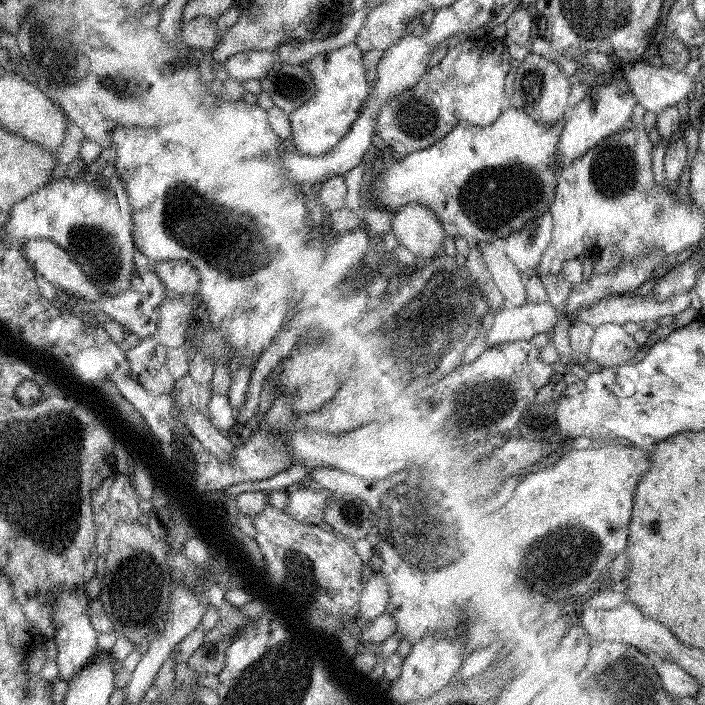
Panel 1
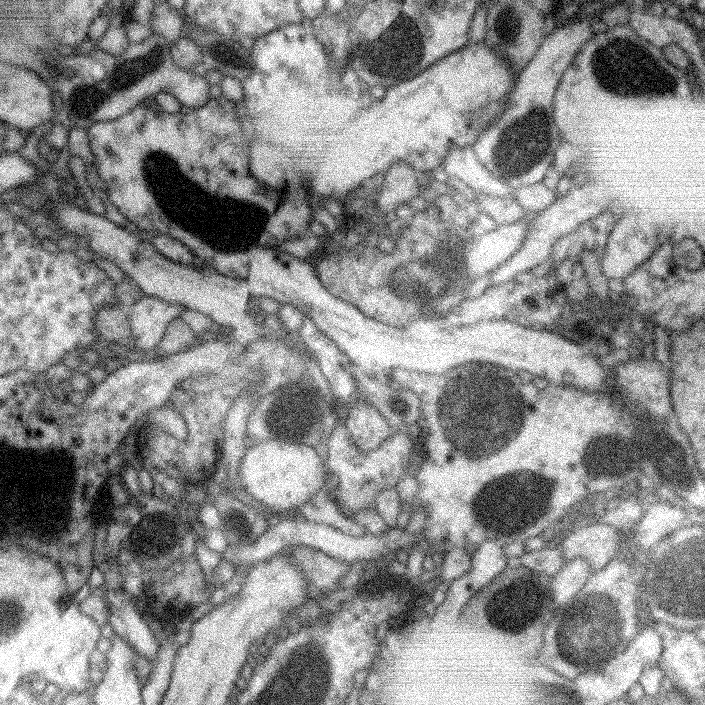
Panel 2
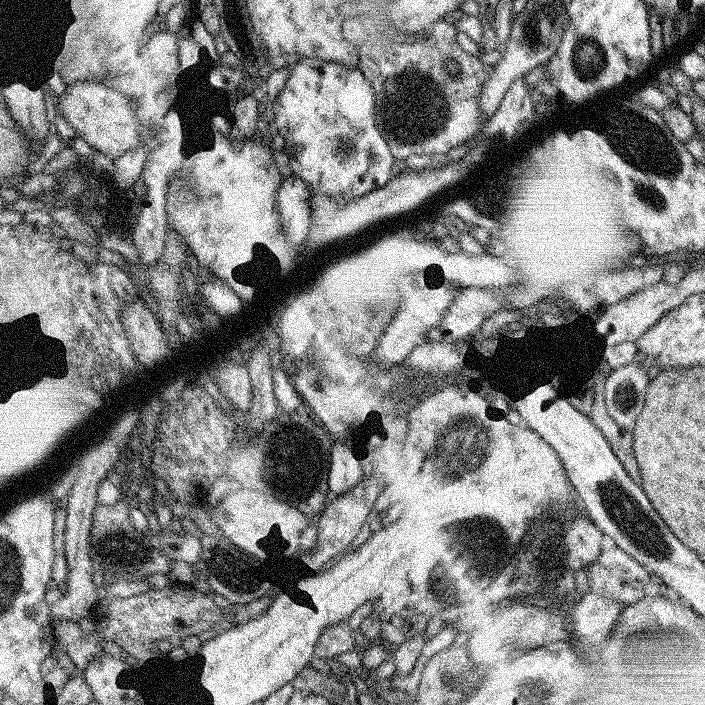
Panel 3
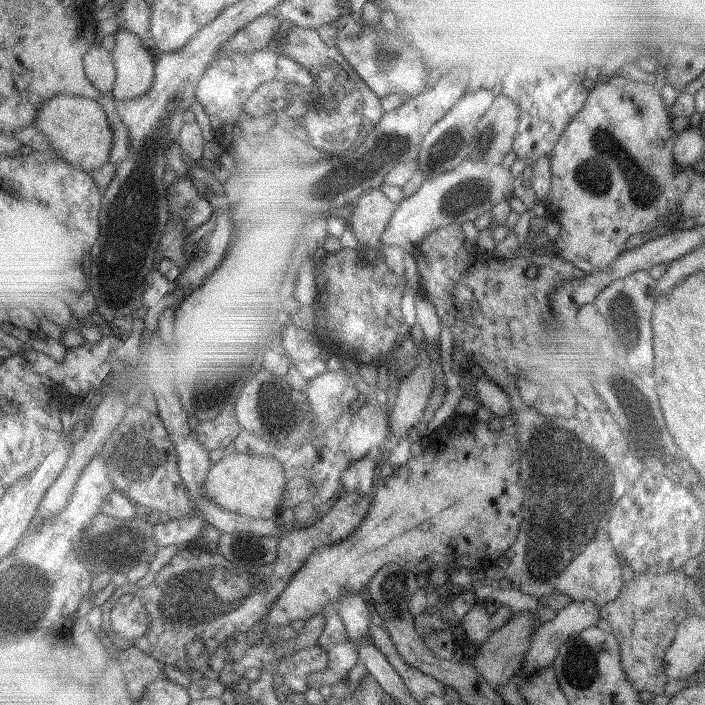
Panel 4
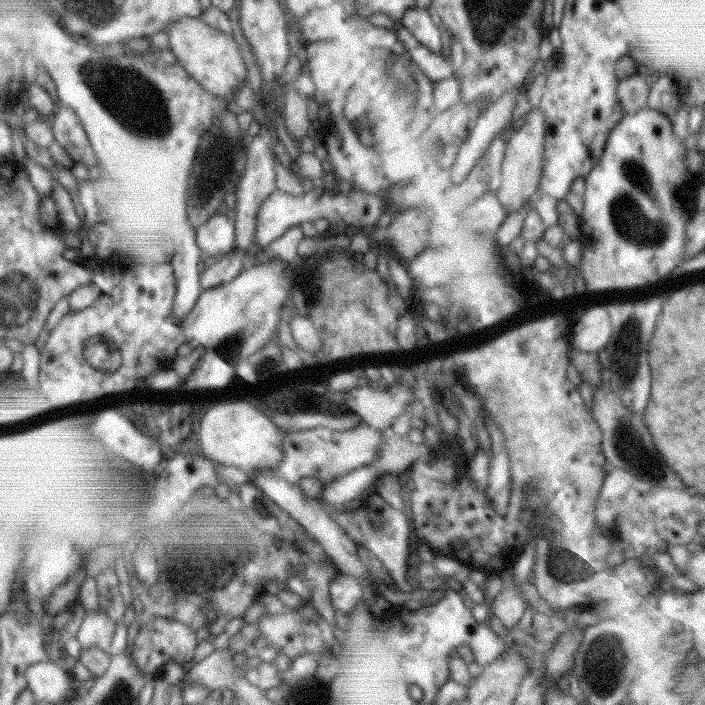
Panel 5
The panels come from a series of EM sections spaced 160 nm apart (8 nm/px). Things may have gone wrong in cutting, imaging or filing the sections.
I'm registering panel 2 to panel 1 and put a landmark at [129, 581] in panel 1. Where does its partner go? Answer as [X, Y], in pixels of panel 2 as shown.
[149, 536]

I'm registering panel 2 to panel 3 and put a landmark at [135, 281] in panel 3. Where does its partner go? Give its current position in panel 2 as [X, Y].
[80, 257]

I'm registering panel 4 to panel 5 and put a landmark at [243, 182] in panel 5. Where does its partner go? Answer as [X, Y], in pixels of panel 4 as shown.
[162, 239]

